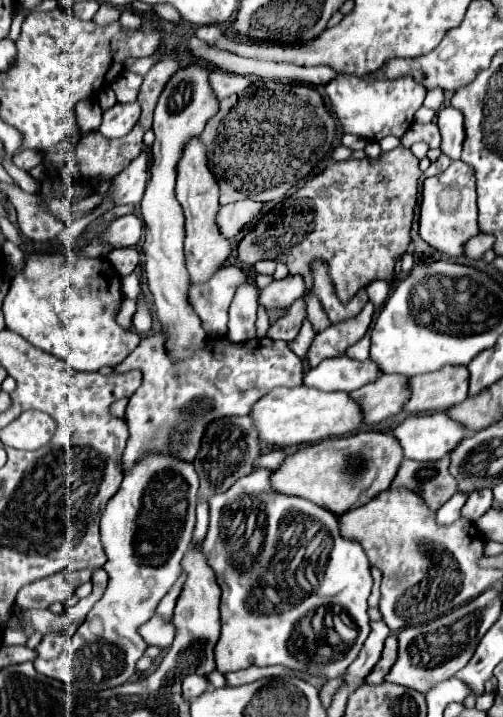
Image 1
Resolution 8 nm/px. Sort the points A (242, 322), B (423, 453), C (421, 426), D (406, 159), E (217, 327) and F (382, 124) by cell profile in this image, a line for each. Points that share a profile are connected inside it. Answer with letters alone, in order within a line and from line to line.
A
B C
D
E
F

